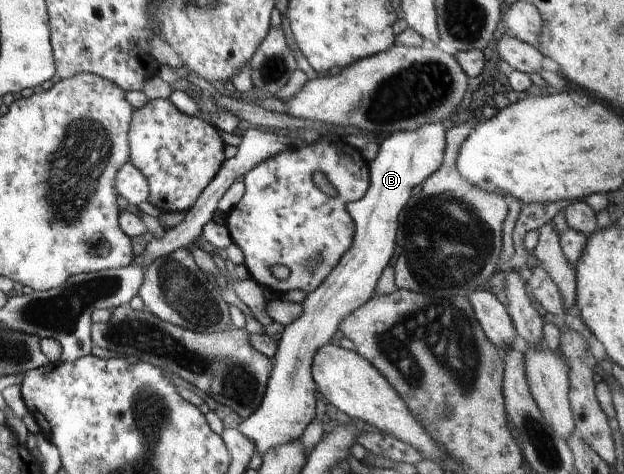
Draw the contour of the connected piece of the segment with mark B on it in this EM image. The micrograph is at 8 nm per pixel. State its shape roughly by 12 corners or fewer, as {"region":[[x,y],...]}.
{"region":[[443,121],[381,139],[350,202],[351,248],[283,329],[262,403],[261,456],[314,421],[313,359],[371,301],[401,209],[442,165]]}

